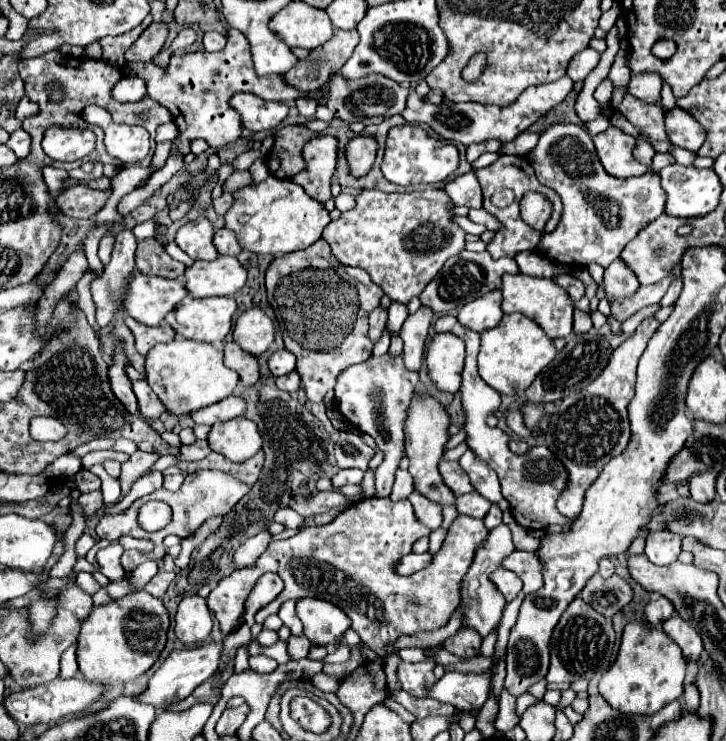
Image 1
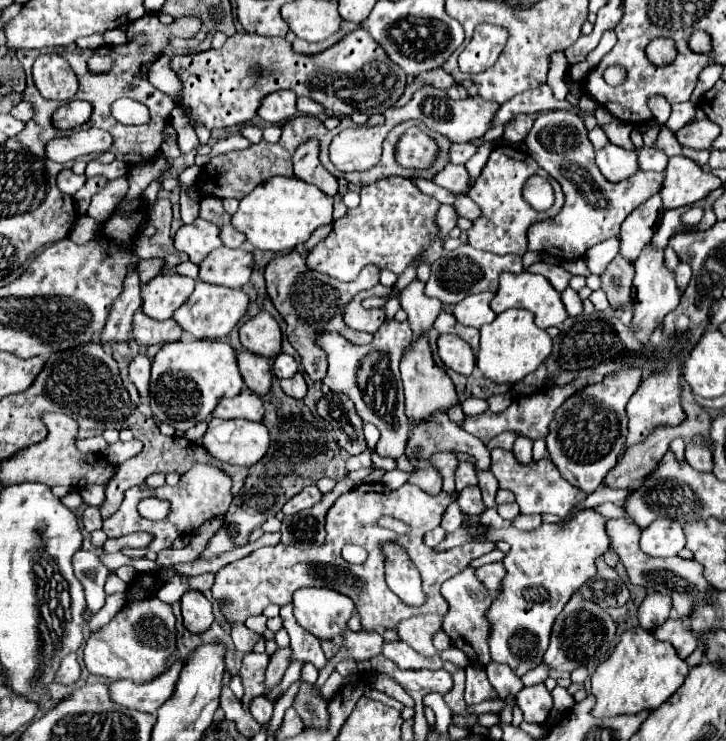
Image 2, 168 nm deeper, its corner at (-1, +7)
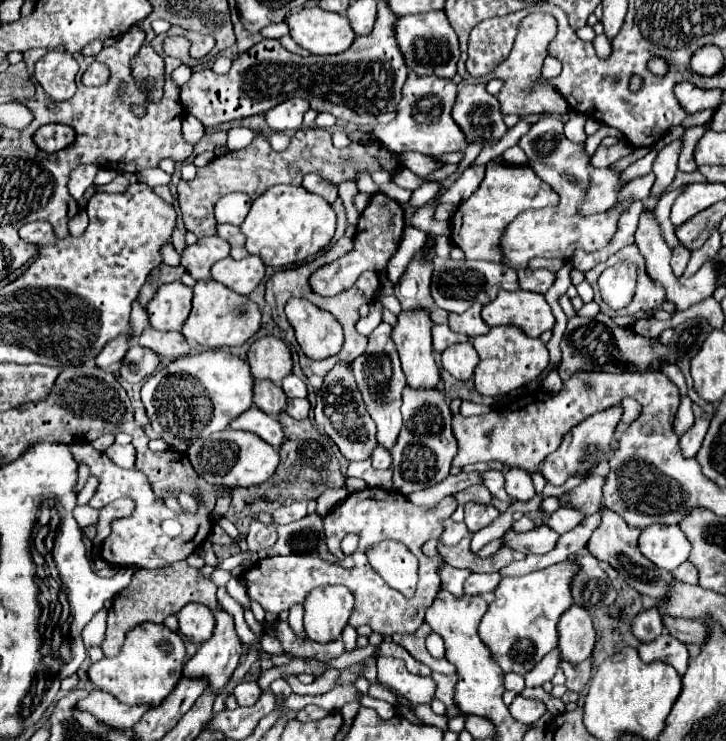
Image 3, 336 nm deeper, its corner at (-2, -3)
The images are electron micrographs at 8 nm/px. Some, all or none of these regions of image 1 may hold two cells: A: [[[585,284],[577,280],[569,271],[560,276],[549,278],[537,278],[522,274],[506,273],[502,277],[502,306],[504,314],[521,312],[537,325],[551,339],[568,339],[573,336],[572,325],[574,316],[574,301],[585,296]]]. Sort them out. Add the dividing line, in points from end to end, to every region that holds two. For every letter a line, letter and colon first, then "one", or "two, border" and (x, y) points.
A: two, border (554, 279), (564, 289), (573, 301)

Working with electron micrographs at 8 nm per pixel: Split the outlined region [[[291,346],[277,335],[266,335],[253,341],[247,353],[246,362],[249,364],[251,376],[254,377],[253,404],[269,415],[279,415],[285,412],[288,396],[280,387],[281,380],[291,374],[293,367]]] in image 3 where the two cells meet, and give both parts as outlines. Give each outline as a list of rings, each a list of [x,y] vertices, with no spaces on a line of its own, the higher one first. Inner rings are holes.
[[[275,334],[253,341],[246,362],[254,380],[267,379],[275,384],[281,384],[281,380],[291,374],[293,367],[290,348],[289,344]]]
[[[254,380],[253,404],[269,415],[279,415],[285,412],[288,396],[280,384],[271,380]]]

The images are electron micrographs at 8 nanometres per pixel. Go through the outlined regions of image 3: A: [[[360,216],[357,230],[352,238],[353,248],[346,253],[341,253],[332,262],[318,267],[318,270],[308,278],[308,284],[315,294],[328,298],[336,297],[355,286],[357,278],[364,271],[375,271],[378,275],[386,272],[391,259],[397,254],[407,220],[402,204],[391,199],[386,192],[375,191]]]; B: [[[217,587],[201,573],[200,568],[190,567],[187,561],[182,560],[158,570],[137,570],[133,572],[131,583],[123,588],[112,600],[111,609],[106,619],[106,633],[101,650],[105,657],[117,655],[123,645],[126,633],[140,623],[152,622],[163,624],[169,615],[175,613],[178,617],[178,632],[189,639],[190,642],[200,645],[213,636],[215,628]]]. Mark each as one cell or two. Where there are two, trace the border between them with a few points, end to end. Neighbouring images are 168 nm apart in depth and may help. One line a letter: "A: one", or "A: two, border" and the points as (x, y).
A: one
B: two, border (213, 612), (199, 602), (193, 601), (187, 603), (176, 614)

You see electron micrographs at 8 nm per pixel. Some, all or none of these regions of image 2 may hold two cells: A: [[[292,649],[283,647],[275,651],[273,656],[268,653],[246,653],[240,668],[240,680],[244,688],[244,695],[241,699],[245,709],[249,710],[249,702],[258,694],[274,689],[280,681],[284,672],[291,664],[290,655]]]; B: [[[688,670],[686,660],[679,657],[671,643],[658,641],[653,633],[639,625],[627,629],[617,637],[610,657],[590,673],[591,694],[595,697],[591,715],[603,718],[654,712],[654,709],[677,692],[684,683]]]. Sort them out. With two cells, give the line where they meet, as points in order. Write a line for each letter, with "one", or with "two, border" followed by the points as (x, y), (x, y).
A: two, border (271, 656), (268, 659), (262, 682), (265, 690)
B: one

